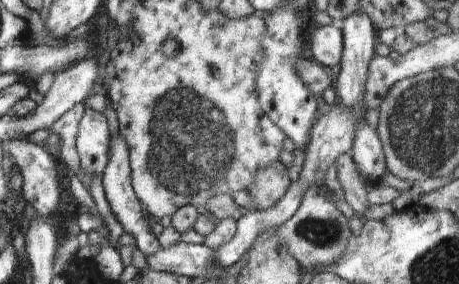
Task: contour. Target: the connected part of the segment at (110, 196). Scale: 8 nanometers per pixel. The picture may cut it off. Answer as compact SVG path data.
M121 135L111 137L110 140L110 155L108 155L108 163L105 167L104 173L100 177L102 180L102 187L105 193L105 198L111 212L117 217L117 221L123 225L124 233L133 235L136 247L143 252L146 257L155 255L161 249L158 238L152 233L152 229L148 227L142 219L143 211L139 199L135 196L131 180L131 159L129 159L129 147L125 143L125 139Z

